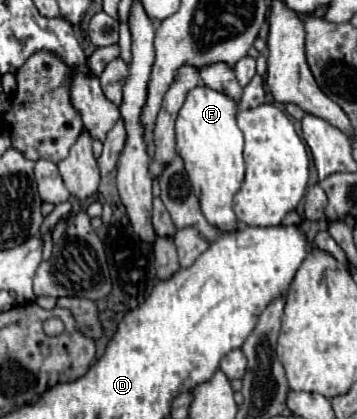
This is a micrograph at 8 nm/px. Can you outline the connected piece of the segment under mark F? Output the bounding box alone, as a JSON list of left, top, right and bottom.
[176,86,244,230]

